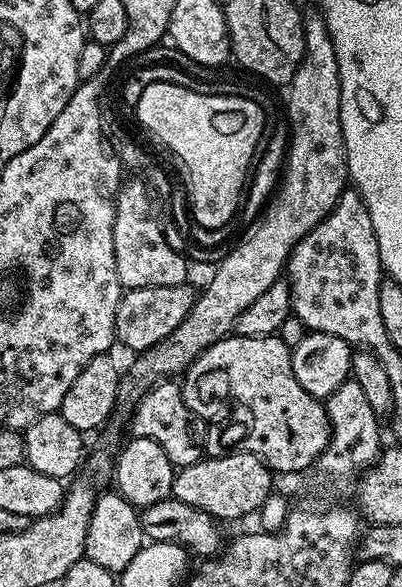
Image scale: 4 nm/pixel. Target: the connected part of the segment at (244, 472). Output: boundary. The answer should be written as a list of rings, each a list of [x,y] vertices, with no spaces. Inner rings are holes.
[[[227,452],[221,456],[206,456],[202,461],[191,466],[181,467],[174,476],[173,497],[179,498],[184,504],[192,504],[192,508],[200,508],[205,514],[209,514],[215,520],[222,518],[242,518],[253,510],[258,510],[267,505],[266,498],[272,493],[270,486],[274,482],[275,475],[270,467],[262,463],[262,459],[255,454],[240,454]]]

